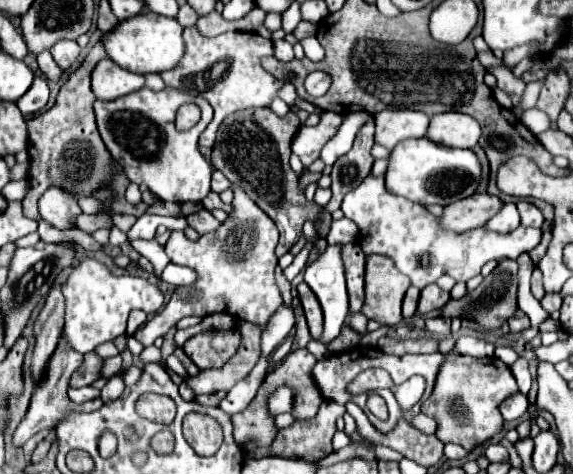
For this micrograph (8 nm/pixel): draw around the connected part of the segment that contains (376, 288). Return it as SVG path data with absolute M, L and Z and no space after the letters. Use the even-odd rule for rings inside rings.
M380 255L366 257L366 301L362 313L380 325L394 327L402 321L400 305L410 279L398 273L390 259Z

